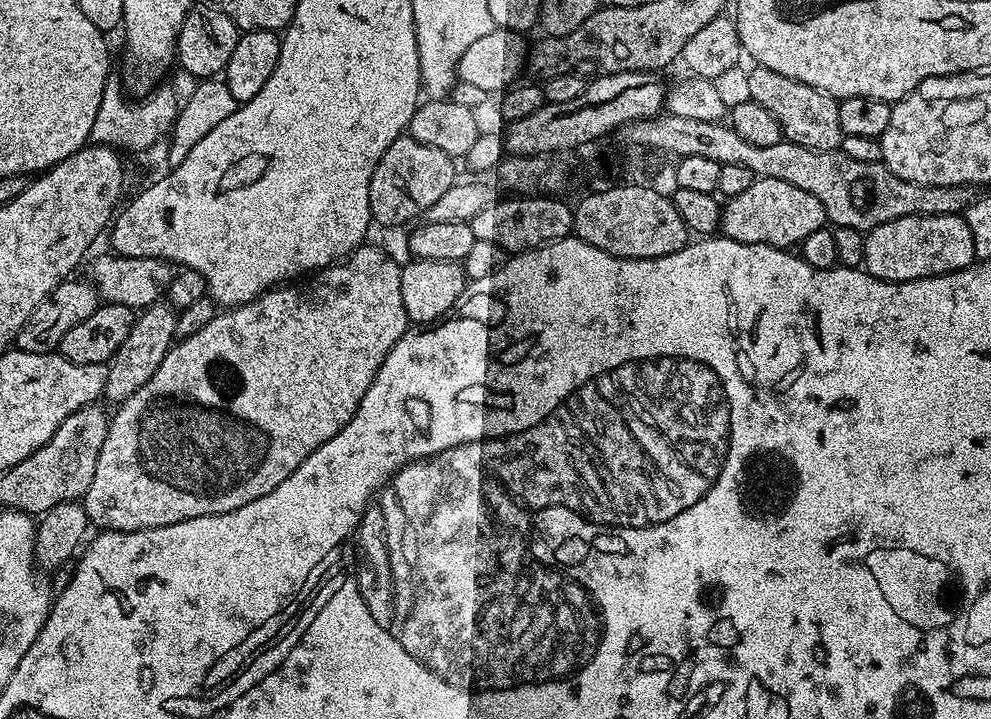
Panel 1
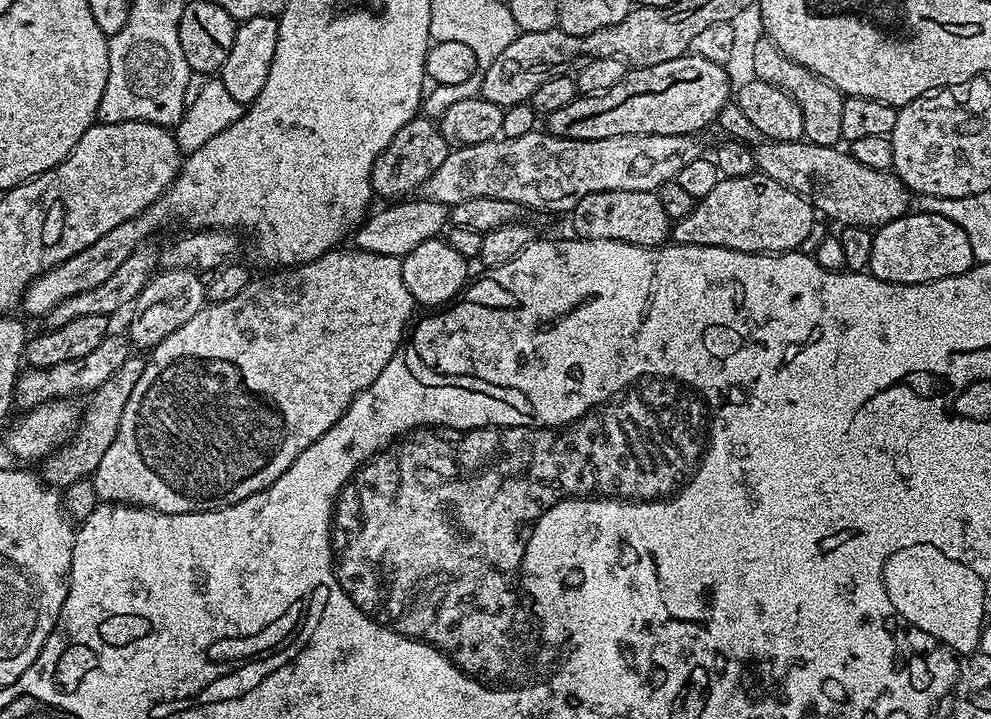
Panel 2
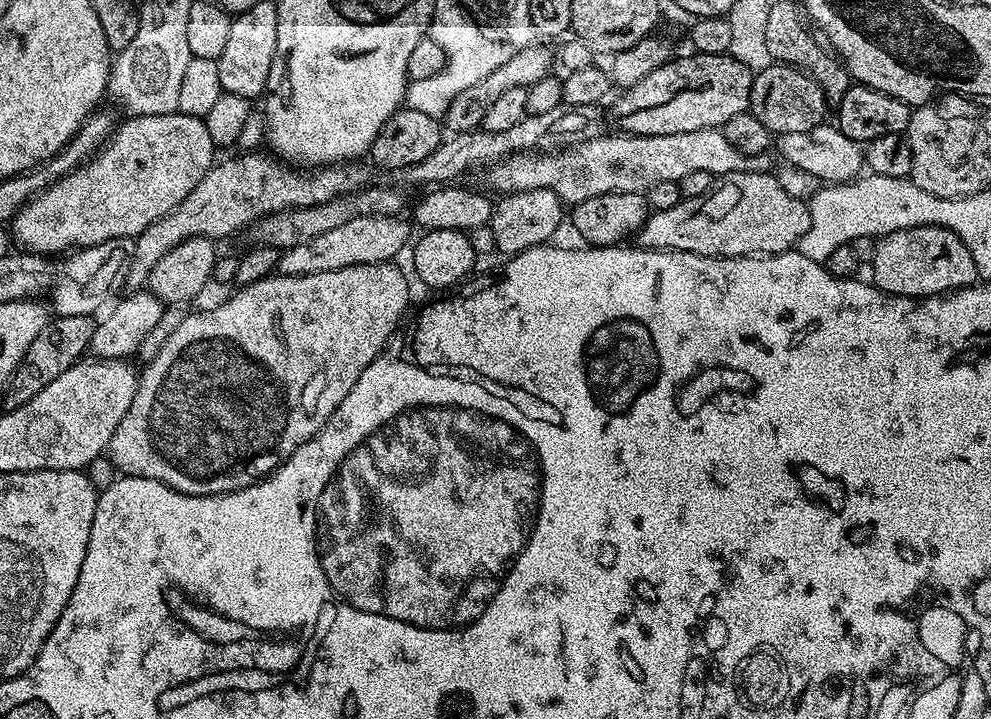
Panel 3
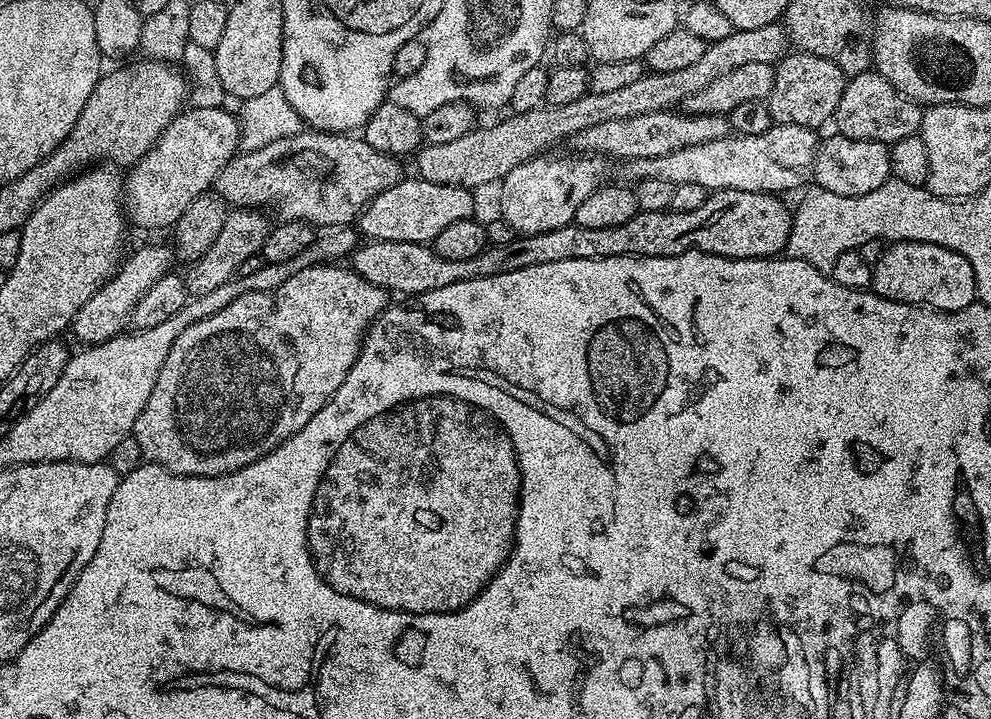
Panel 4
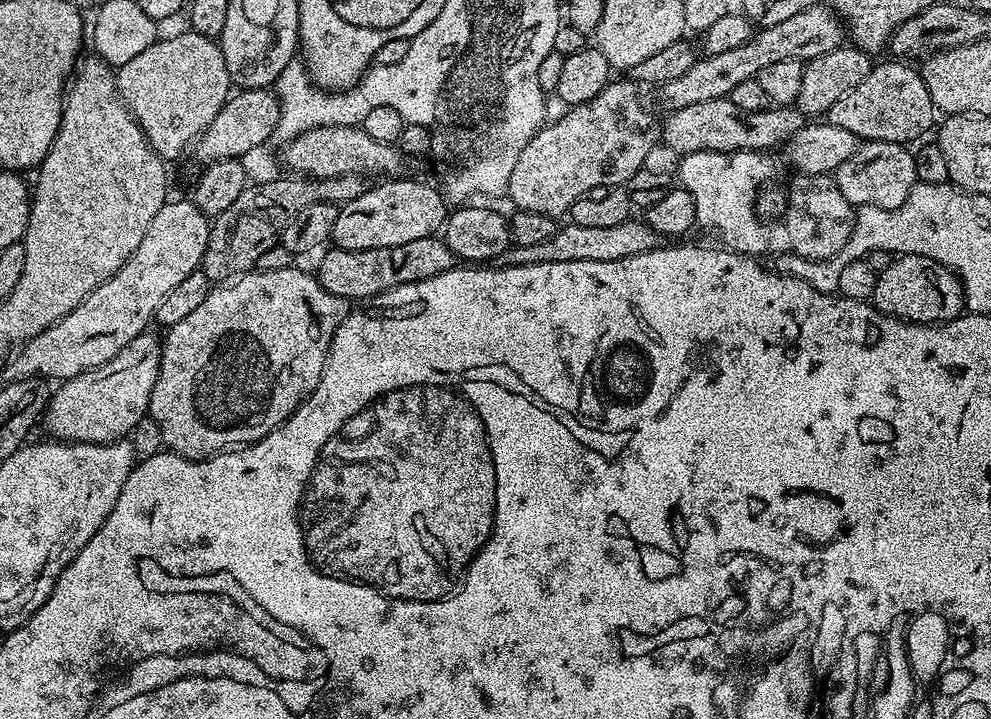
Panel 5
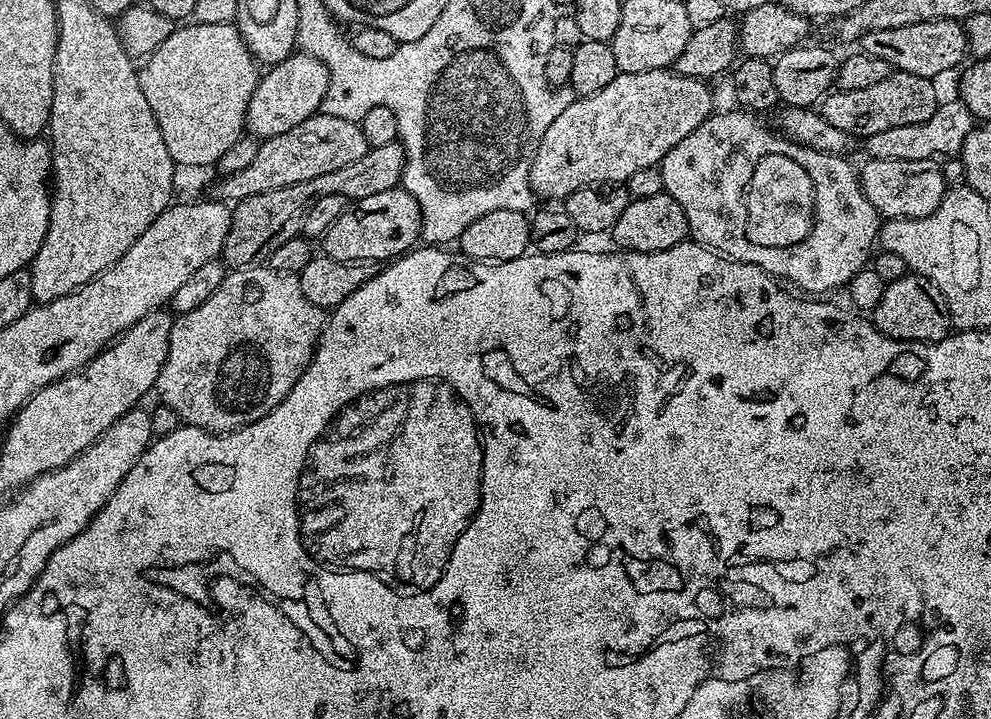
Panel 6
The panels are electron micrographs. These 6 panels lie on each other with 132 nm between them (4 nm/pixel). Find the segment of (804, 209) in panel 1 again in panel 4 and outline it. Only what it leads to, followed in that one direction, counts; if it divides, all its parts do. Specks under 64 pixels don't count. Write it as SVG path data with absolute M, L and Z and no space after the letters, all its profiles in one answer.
M716 190L705 199L702 206L698 206L698 210L686 210L685 212L674 212L665 210L662 212L637 212L634 218L630 218L630 222L626 222L622 226L605 226L602 230L590 230L583 228L576 223L570 223L562 226L558 230L546 230L546 234L530 234L529 236L517 235L514 242L502 242L501 244L488 244L478 254L474 254L474 258L442 258L437 254L435 247L428 244L415 244L414 242L394 242L393 240L374 240L363 243L357 247L356 251L350 257L350 267L352 271L358 273L362 278L366 278L366 282L374 282L374 286L387 290L389 293L405 292L408 298L420 298L427 294L430 290L442 290L442 286L454 286L454 282L470 282L474 278L494 278L498 274L510 274L514 270L526 270L526 266L546 266L546 262L562 262L563 260L577 260L578 258L590 258L591 260L601 260L602 258L614 258L615 256L677 256L683 252L709 252L715 256L729 256L735 260L762 260L765 258L776 258L787 249L788 239L792 233L792 217L794 215L791 207L787 208L783 204L779 195L770 192L751 192L750 190Z

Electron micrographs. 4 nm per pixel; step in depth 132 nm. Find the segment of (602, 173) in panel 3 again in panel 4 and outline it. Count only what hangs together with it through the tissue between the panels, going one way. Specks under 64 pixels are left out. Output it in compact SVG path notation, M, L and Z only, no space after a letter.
M776 122L770 130L757 136L729 134L714 142L702 142L702 146L674 150L659 158L660 169L655 168L655 163L645 163L643 175L649 178L658 172L661 180L671 184L697 184L706 190L729 188L785 194L795 188L803 189L813 179L818 147L816 136L811 128Z

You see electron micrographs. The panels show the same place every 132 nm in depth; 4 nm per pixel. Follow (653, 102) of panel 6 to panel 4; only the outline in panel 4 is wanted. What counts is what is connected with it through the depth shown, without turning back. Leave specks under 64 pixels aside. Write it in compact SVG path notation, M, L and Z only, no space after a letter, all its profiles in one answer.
M541 154L533 160L522 162L514 166L499 181L500 188L500 212L499 219L510 222L514 230L521 236L530 234L546 234L546 230L558 230L562 226L573 223L576 219L578 206L594 194L601 183L600 175L607 170L609 161L600 154L571 154L572 156L552 156L556 154Z

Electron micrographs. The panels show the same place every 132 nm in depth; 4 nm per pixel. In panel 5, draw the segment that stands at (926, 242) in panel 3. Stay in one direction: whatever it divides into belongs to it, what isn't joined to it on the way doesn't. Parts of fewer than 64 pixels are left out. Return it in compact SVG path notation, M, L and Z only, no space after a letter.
M903 254L893 258L890 266L878 273L877 285L870 303L880 312L899 320L909 320L911 324L942 324L946 320L957 320L965 311L964 288L960 285L960 279L945 264L939 264L938 261L925 256Z

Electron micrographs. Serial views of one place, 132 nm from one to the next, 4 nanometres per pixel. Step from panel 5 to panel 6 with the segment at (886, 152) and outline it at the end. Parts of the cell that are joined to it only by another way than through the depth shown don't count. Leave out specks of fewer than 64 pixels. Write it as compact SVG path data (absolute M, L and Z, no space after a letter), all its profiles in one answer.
M869 159L859 171L863 192L871 204L887 219L912 219L932 214L947 191L944 175L936 160Z

